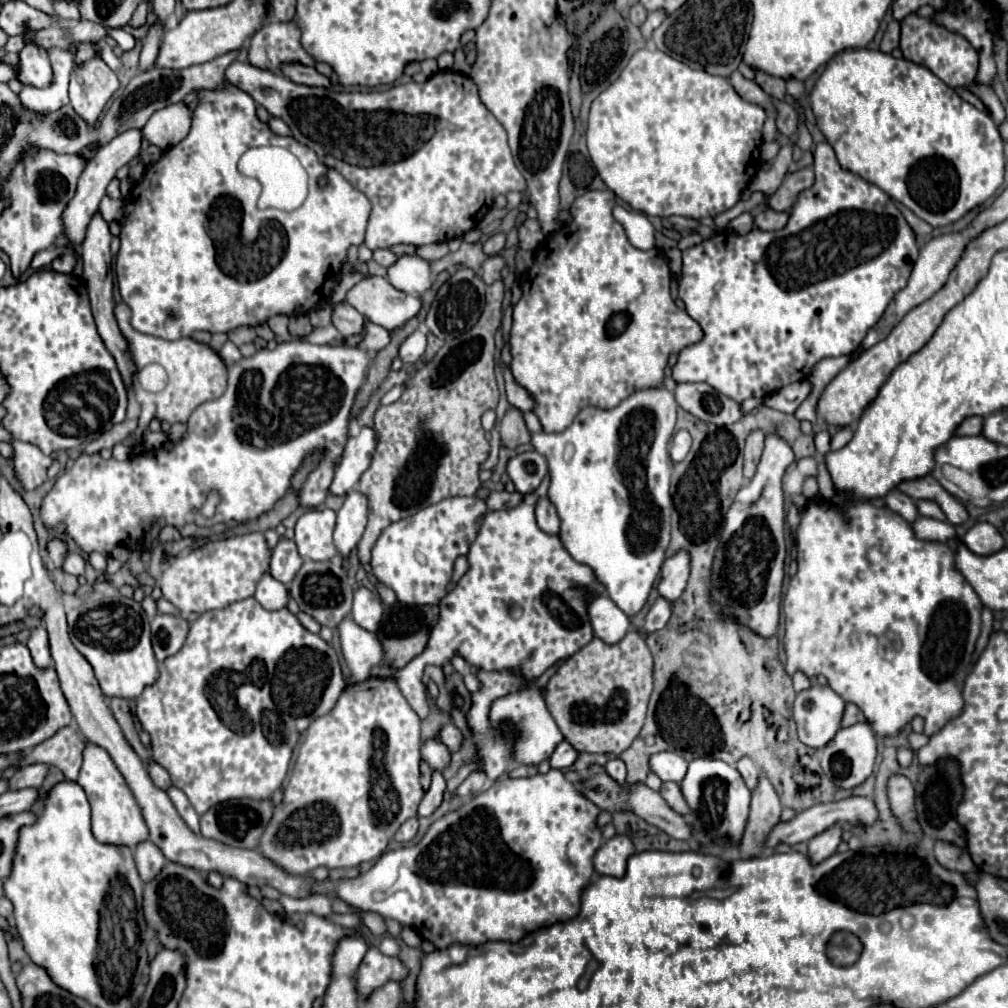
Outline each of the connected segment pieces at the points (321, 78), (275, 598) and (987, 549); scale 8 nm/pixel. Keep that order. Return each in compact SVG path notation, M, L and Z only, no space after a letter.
M284 65L282 73L292 79L298 85L308 85L308 87L330 87L330 79L326 75L320 75L314 67L306 65Z
M268 573L260 579L254 597L268 611L278 611L278 609L284 609L288 605L286 585L276 581L276 579L272 579Z
M976 523L966 531L962 543L976 555L992 555L1004 547L1004 539L1000 531L990 523Z

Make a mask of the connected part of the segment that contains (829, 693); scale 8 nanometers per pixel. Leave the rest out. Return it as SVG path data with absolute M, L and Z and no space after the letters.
M812 685L810 689L796 695L794 701L794 721L798 725L798 737L808 747L824 747L828 739L840 729L840 719L844 713L844 699L830 685Z

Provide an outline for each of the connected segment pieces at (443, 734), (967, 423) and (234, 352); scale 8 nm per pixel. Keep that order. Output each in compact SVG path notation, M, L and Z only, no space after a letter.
M446 723L446 725L438 731L436 739L438 739L442 745L446 745L450 751L458 751L458 749L460 749L460 743L462 743L462 735L460 735L460 731L458 731L452 723Z
M968 417L958 427L956 435L980 435L982 433L982 417Z
M226 341L226 343L224 343L224 347L220 349L220 357L222 357L222 361L224 361L228 367L234 365L234 363L238 363L238 361L242 359L238 347L236 347L232 341Z

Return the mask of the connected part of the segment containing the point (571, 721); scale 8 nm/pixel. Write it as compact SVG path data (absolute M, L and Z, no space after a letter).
M628 631L626 637L616 643L608 645L600 639L592 639L588 645L584 645L580 651L576 651L570 659L566 659L566 665L562 665L548 681L546 685L546 705L552 713L556 725L560 727L564 739L580 753L606 753L606 755L620 755L624 749L632 745L632 741L638 737L648 697L652 693L652 653L644 641L644 637L636 631Z

